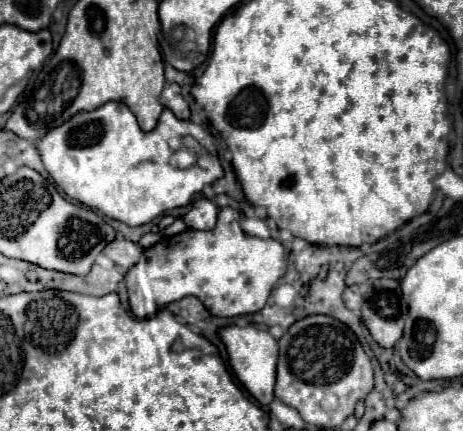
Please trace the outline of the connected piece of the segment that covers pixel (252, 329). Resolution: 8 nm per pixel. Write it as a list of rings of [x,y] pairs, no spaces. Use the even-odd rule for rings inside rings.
[[[255,324],[247,326],[223,326],[219,330],[219,338],[227,348],[229,364],[243,384],[246,392],[261,406],[267,406],[273,400],[273,386],[275,386],[275,366],[277,366],[277,340]]]

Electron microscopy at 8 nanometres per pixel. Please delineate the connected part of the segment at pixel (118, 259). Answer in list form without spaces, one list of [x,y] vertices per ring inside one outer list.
[[[117,238],[105,246],[103,256],[111,258],[115,264],[119,264],[123,268],[129,268],[141,258],[141,252],[143,250],[137,244],[135,244],[135,252],[133,252],[133,242],[129,242],[125,238]]]

